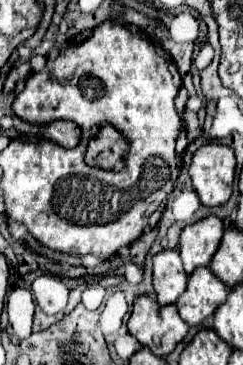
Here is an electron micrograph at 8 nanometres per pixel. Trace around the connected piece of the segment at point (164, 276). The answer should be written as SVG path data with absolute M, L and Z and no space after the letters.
M162 250L154 256L154 292L160 306L174 304L186 290L186 272L178 250Z

